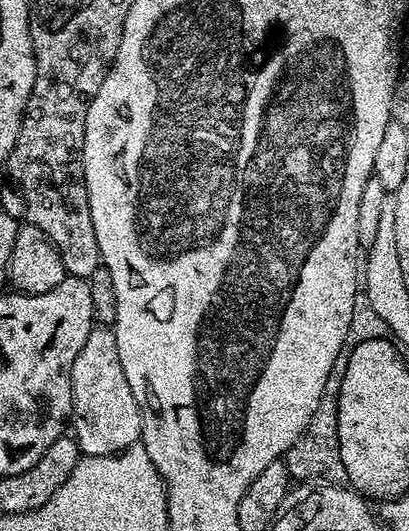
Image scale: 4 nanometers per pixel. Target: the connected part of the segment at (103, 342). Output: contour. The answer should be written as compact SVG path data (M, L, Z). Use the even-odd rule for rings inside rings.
M94 326L91 334L87 334L87 342L83 342L83 350L79 350L71 366L71 394L76 419L85 423L74 423L71 432L84 455L116 456L140 441L141 411L135 402L135 394L131 394L131 386L127 386L127 374L123 374L123 362L119 362L119 346L112 327Z

